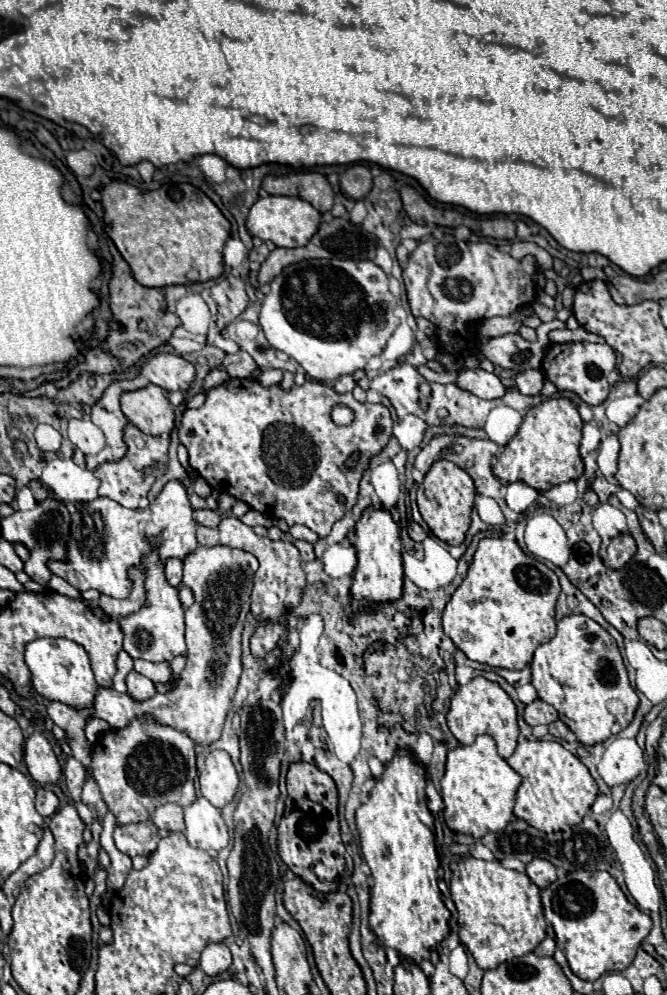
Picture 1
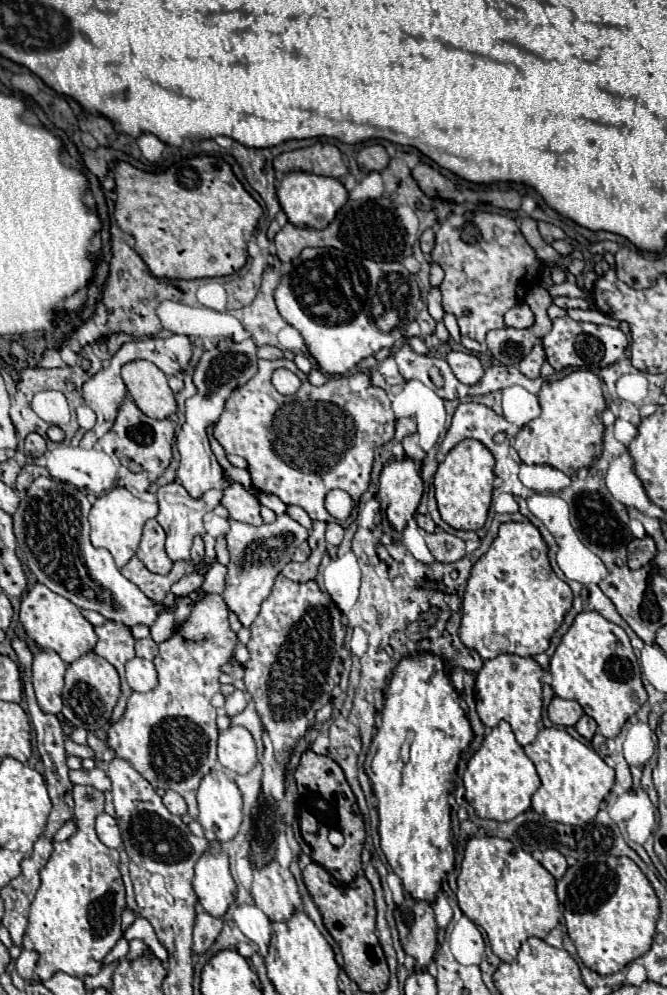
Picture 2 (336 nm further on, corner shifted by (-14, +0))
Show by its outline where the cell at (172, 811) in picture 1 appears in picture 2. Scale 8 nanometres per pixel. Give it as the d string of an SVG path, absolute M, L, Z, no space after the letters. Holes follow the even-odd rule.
M166 791L162 801L164 801L164 805L168 807L170 813L174 813L174 815L184 815L186 813L186 801L176 791Z

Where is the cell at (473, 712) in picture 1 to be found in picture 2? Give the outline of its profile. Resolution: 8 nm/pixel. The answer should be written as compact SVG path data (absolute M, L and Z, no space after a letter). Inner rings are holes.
M502 653L490 661L484 661L482 669L478 671L476 677L476 711L482 719L482 723L492 729L498 725L498 721L508 721L512 725L512 731L516 735L516 741L524 747L532 743L540 731L540 721L542 721L542 683L540 677L544 675L544 669L532 659L532 657L520 657L520 655L508 655Z

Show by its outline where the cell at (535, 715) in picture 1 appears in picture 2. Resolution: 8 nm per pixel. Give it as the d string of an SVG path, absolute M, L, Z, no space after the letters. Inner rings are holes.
M554 697L552 703L548 705L550 721L556 725L562 725L562 727L576 725L578 719L582 717L582 713L584 711L576 701L568 701L568 699L560 699L560 697Z

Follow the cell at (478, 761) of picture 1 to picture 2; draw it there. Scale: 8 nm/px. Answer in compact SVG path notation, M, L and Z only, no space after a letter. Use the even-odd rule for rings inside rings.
M500 721L486 737L482 747L472 755L464 773L466 801L476 809L482 819L512 821L530 807L530 799L540 785L534 763L524 755L524 749L518 745L510 725Z

